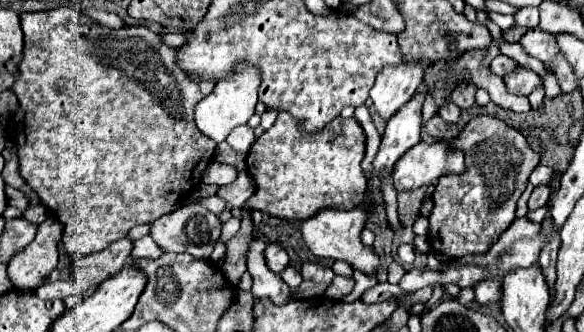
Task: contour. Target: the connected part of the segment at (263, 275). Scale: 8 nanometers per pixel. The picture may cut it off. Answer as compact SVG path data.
M253 239L247 249L247 271L253 277L253 293L259 297L269 297L275 305L283 305L291 301L287 283L273 271L269 271L265 263L265 247L267 243Z

